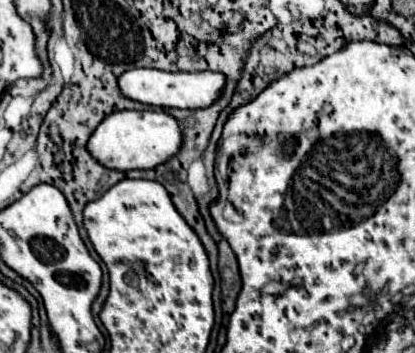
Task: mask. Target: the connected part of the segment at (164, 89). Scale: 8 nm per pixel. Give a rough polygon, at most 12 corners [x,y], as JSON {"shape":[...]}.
{"shape":[[130,69],[124,97],[152,107],[204,109],[226,83],[222,73]]}

